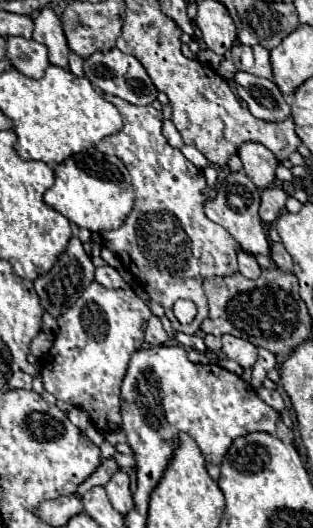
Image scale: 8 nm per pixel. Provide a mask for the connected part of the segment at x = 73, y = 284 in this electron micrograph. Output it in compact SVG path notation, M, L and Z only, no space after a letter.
M72 237L68 247L66 247L66 251L60 255L58 263L48 273L44 273L42 277L38 277L34 281L34 289L40 295L42 307L46 311L50 311L52 317L58 317L60 313L64 313L82 295L82 289L86 289L86 285L90 285L94 281L94 269L96 267L90 261L90 257L84 253L80 239Z

